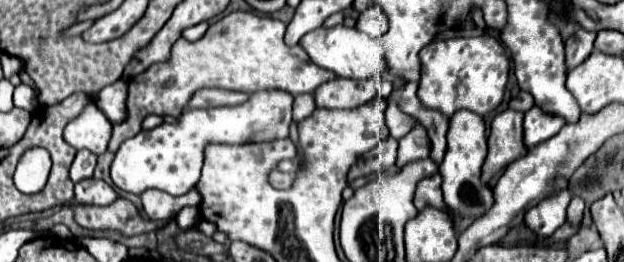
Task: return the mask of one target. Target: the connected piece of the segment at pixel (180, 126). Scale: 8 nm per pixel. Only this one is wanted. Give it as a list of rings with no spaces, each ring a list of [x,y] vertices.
[[[257,91],[253,93],[247,103],[239,107],[217,107],[217,109],[205,109],[205,111],[189,111],[185,109],[179,117],[179,123],[163,123],[155,129],[143,129],[139,135],[123,141],[119,151],[115,153],[115,161],[111,165],[111,179],[117,187],[131,191],[131,193],[143,193],[145,189],[159,189],[169,195],[183,195],[191,187],[197,185],[201,167],[203,167],[203,149],[207,143],[257,143],[257,141],[275,141],[289,137],[289,123],[291,123],[291,105],[293,95],[287,95],[285,91]]]

